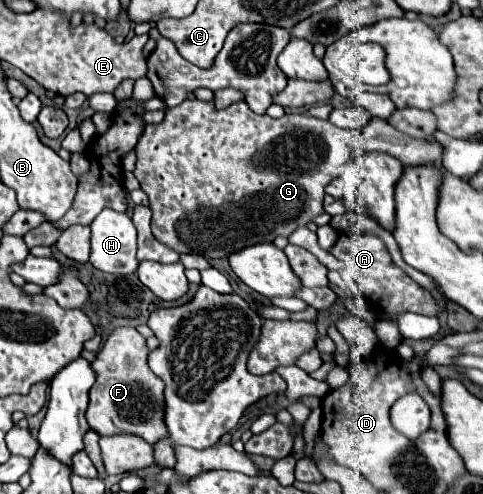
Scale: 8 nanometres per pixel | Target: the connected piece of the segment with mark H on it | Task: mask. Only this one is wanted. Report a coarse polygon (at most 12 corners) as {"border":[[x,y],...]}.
{"border":[[105,208],[91,224],[89,262],[133,274],[137,230],[127,212]]}

